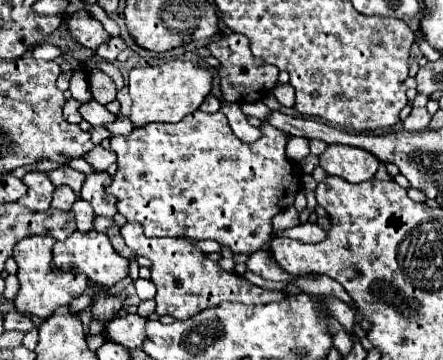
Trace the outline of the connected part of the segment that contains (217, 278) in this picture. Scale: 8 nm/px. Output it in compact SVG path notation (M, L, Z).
M130 222L122 226L122 238L128 248L134 250L136 256L146 256L152 262L152 282L156 284L156 314L170 314L176 320L186 320L194 314L198 314L204 308L216 306L224 300L230 302L244 302L244 304L266 304L272 300L284 298L282 292L278 290L264 290L254 284L250 284L246 278L236 276L234 272L226 272L218 268L216 262L204 258L204 254L194 248L188 240L184 238L148 238L142 232L142 224Z

